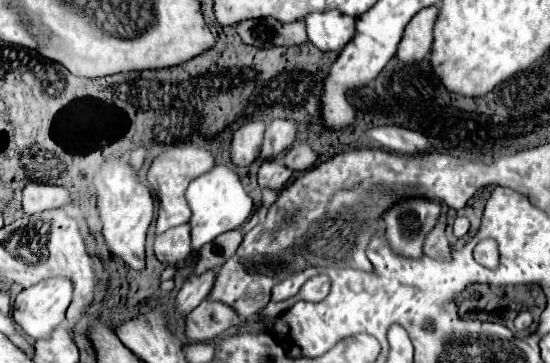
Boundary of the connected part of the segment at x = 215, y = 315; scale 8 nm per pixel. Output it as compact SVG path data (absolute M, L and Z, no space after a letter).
M205 300L187 314L185 336L191 342L211 342L235 324L241 324L241 320L229 306Z

